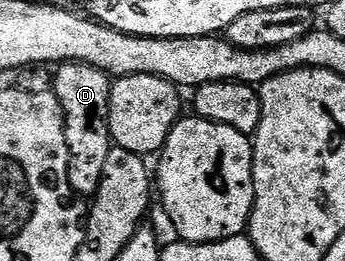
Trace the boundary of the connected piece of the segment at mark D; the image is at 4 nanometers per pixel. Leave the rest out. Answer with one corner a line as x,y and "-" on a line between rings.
62,64
55,69
55,72
54,91
64,111
64,125
66,126
68,177
72,183
72,191
77,197
91,198
96,195
98,186
102,182
102,172
106,170
106,158
114,146
110,134
110,122
108,121
113,81
102,70
98,70
90,64

